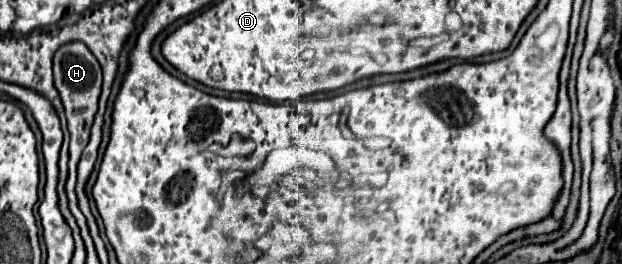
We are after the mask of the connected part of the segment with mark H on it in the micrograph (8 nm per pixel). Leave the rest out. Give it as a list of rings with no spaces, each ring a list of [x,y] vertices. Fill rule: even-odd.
[[[66,43],[62,45],[56,55],[54,55],[54,85],[60,93],[60,99],[66,109],[66,119],[68,119],[68,131],[70,131],[70,163],[68,163],[68,183],[70,189],[68,193],[76,193],[76,169],[78,161],[82,157],[84,147],[88,145],[90,139],[90,127],[94,121],[94,115],[98,111],[98,99],[102,91],[102,69],[96,57],[84,49],[84,43]]]

